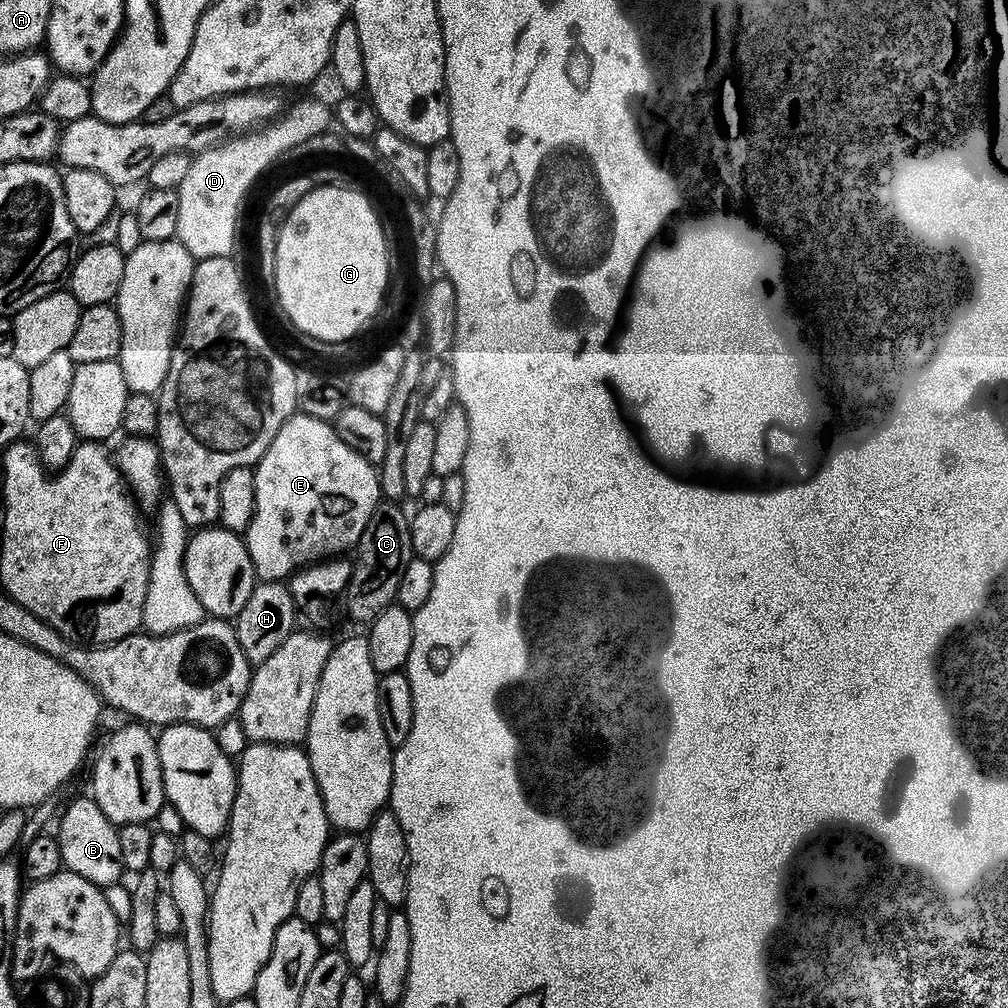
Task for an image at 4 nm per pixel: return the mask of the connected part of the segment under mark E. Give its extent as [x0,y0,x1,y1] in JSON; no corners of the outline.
[242,414,382,581]

